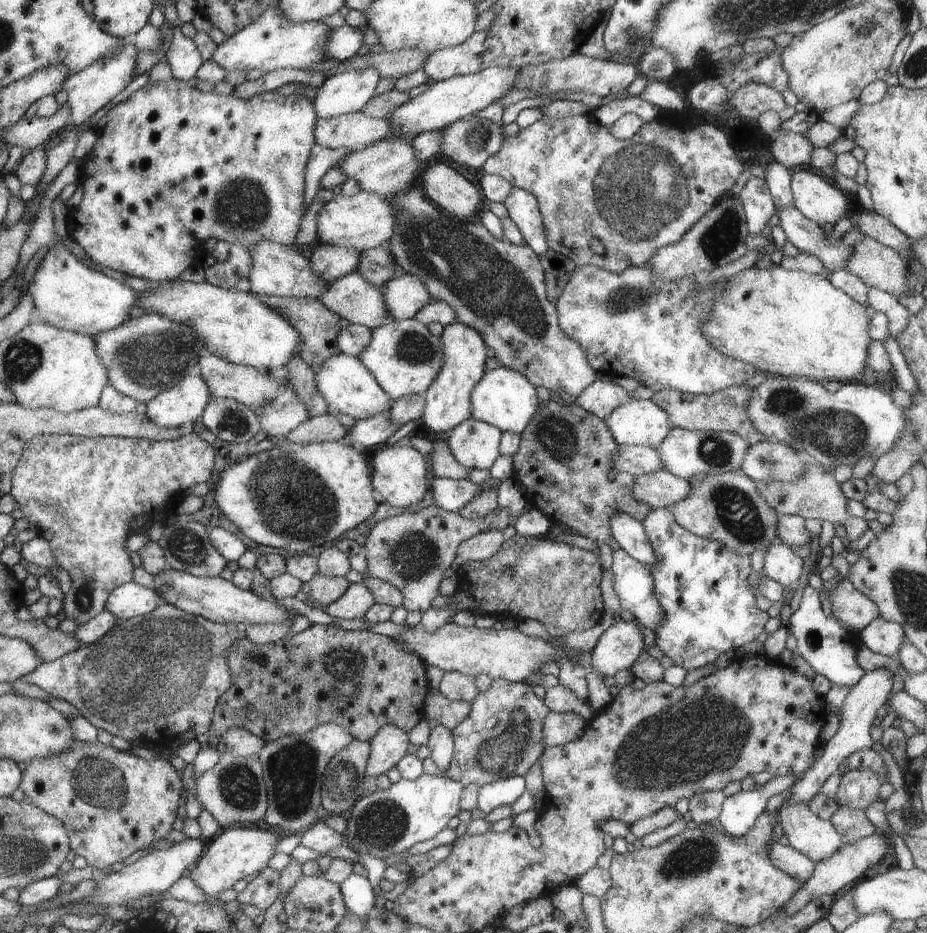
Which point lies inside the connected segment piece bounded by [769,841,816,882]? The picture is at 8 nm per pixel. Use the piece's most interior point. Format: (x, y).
(799, 866)

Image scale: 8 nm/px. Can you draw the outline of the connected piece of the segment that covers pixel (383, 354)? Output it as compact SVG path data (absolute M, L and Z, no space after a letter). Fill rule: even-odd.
M412 317L391 320L388 324L372 329L372 340L362 350L358 360L377 377L378 384L395 402L410 394L422 394L437 379L444 366L445 343L439 336L428 331L428 326Z

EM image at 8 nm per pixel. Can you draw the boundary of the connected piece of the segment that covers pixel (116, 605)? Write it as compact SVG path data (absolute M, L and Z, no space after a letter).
M132 581L122 584L120 588L113 592L107 604L107 609L112 614L116 614L119 619L128 620L135 616L148 614L164 603L166 603L166 600L156 590Z

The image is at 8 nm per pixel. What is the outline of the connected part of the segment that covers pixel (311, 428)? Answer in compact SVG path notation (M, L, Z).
M328 412L320 416L307 418L285 436L285 442L302 444L341 442L342 438L346 436L346 428L335 416L335 412Z

